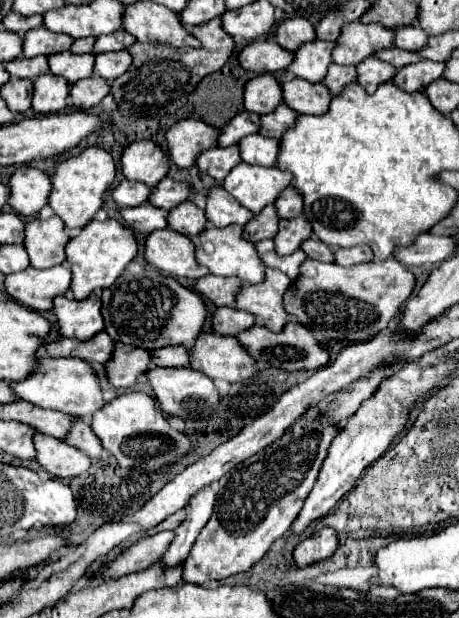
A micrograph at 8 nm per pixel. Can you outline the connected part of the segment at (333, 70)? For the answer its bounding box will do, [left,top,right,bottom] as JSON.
[324,64,356,96]

